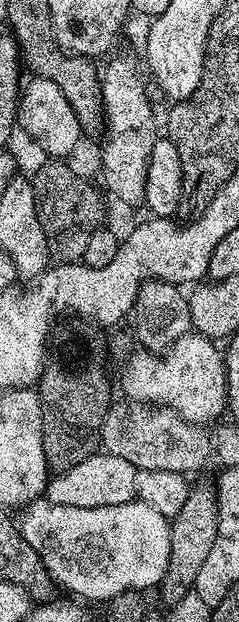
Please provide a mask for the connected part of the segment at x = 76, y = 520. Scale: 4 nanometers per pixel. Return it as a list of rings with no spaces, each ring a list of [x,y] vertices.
[[[39,498],[21,509],[20,531],[24,542],[36,550],[40,562],[44,562],[46,573],[55,585],[63,584],[75,597],[83,601],[107,602],[125,591],[147,590],[158,586],[168,570],[171,521],[164,514],[152,510],[140,499],[132,499],[120,506],[60,506]]]

